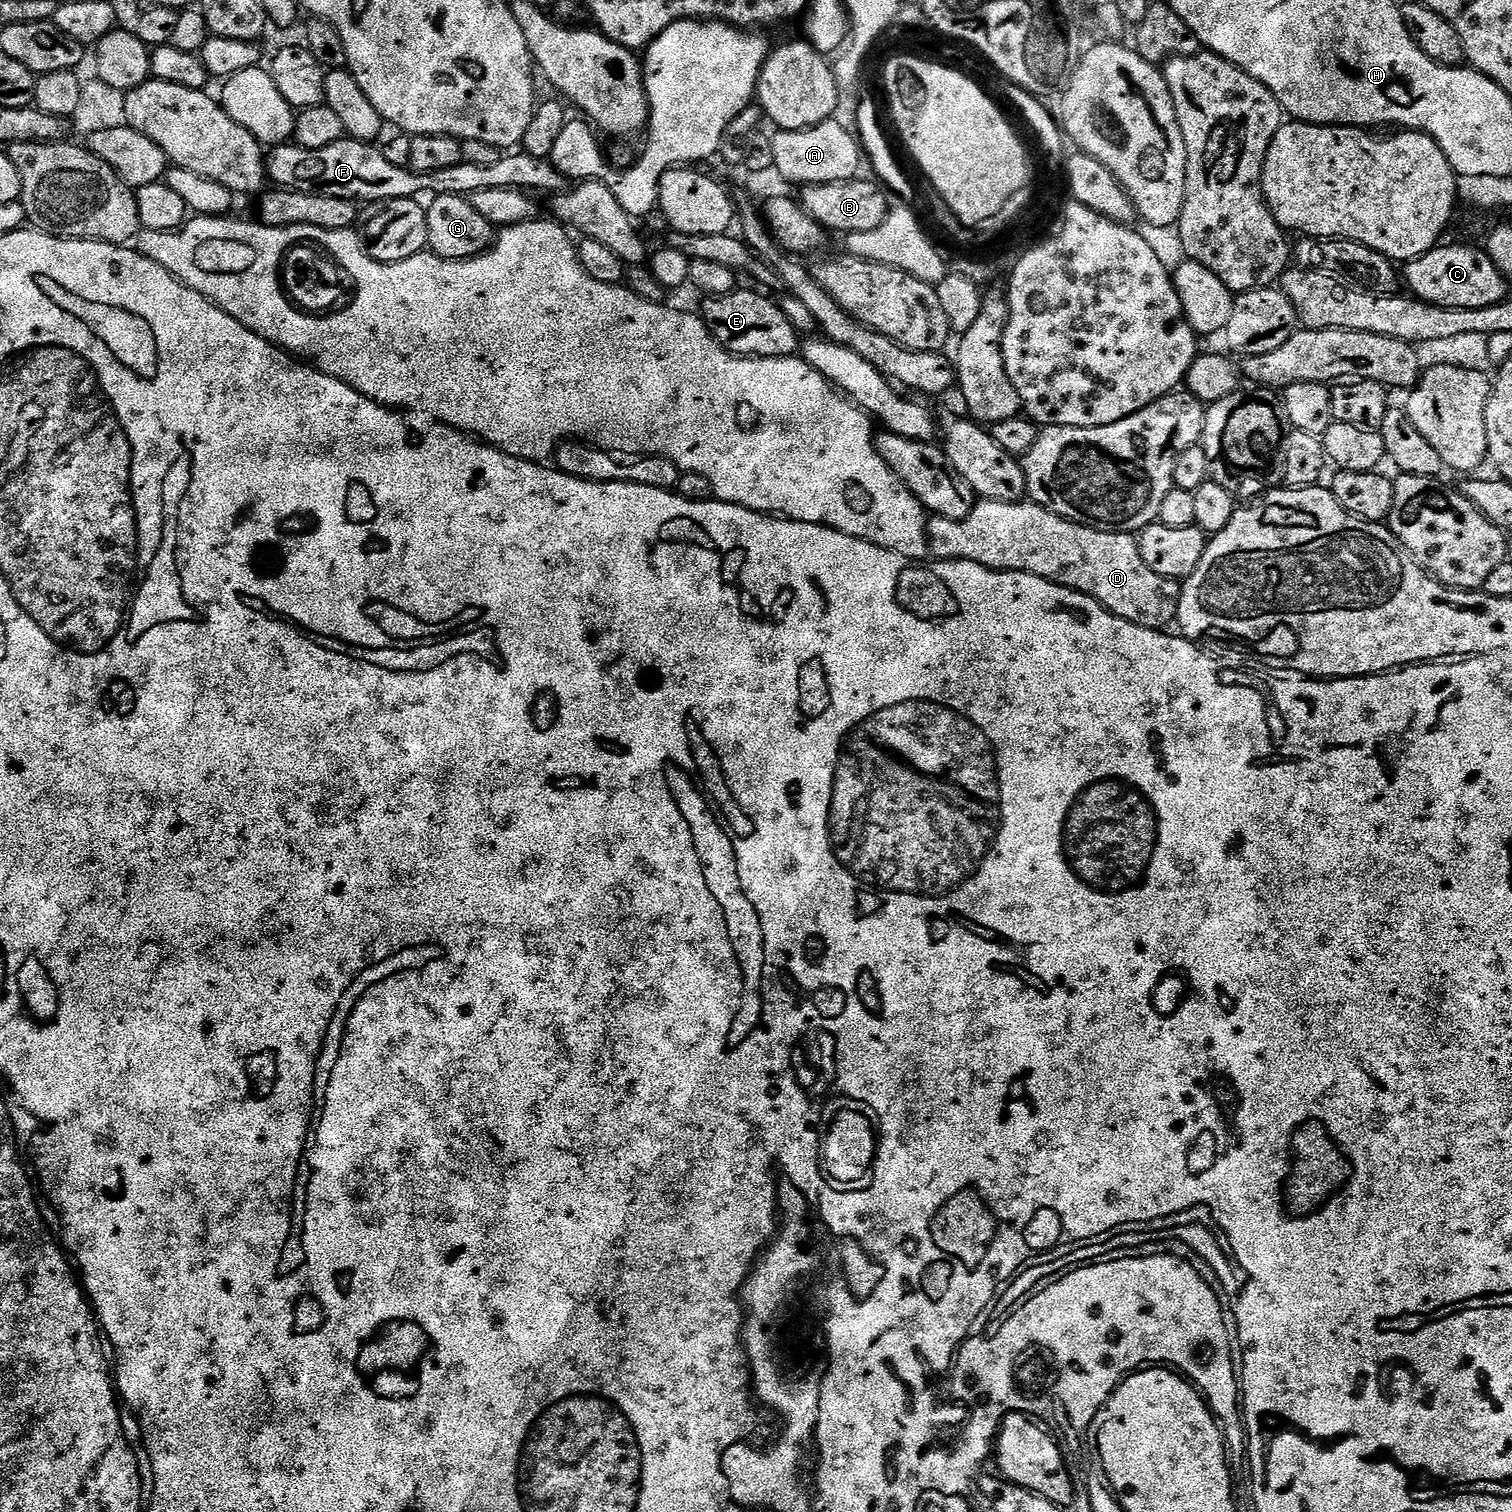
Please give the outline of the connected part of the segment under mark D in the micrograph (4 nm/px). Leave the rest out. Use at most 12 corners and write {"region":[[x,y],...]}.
{"region":[[977,499],[933,515],[928,551],[1025,572],[1167,629],[1181,581],[1133,533],[1041,504]]}

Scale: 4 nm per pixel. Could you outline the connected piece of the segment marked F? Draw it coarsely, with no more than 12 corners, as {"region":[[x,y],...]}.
{"region":[[375,143],[275,145],[276,188],[357,202],[518,188],[559,194],[551,159],[522,150],[494,166],[414,172]]}

